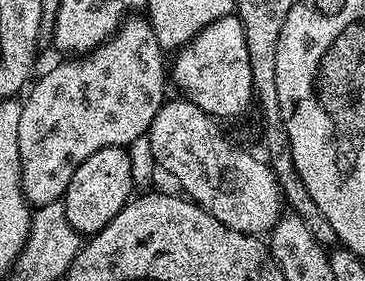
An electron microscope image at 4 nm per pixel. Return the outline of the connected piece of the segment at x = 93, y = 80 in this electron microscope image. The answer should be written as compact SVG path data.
M128 16L124 18L121 25L117 26L111 38L106 39L100 46L93 47L87 56L69 57L67 60L64 60L68 62L58 63L53 70L46 71L40 79L37 77L31 83L30 89L27 91L27 94L29 93L28 99L23 99L22 102L22 116L18 119L20 183L22 184L24 199L28 201L29 207L35 208L45 206L51 202L61 201L66 192L66 188L70 184L70 180L74 176L74 172L78 168L78 164L82 164L82 160L86 160L94 152L98 152L102 148L110 148L111 146L123 146L127 148L131 146L134 140L138 140L147 135L150 124L158 112L158 108L166 100L166 93L164 94L164 78L166 82L166 64L164 68L164 58L166 58L166 51L158 44L158 36L154 36L154 28L149 24L147 17Z

